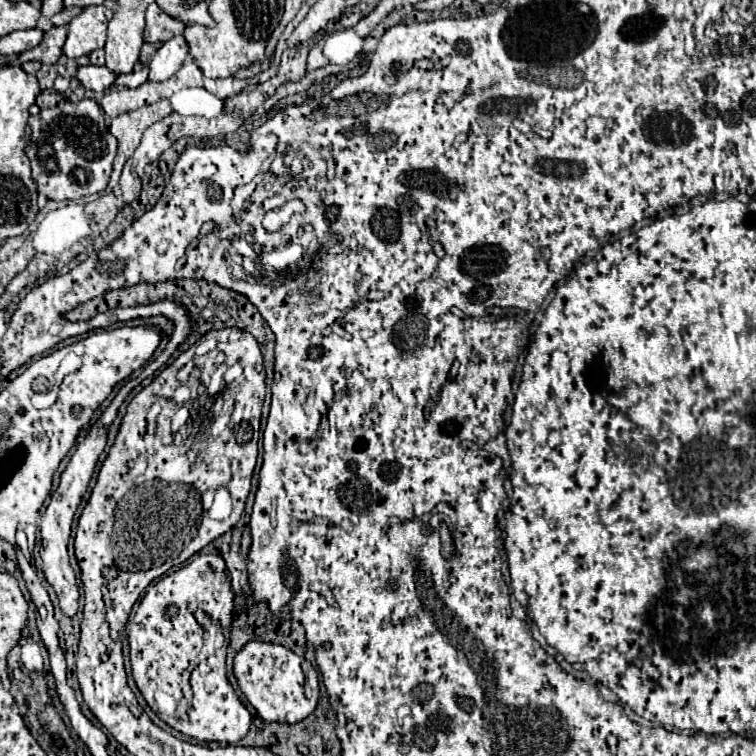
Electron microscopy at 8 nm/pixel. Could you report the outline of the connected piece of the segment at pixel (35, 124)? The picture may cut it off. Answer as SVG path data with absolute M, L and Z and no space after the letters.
M92 98L80 102L66 100L56 108L42 110L38 116L30 116L28 136L32 144L26 146L26 154L32 164L32 178L38 186L38 194L46 196L48 200L76 200L88 194L98 194L108 186L118 142L108 132L108 126L104 122L104 110Z

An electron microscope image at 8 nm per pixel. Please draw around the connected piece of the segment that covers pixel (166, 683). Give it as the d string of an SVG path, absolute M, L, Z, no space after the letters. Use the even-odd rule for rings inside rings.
M198 554L184 568L148 588L128 628L132 676L148 706L168 726L200 742L234 744L246 736L252 718L226 678L226 646L202 656L204 630L194 618L198 610L216 622L220 632L226 634L226 622L234 618L234 592L230 590L230 578L222 556ZM190 666L192 702L184 698L180 688L182 672Z

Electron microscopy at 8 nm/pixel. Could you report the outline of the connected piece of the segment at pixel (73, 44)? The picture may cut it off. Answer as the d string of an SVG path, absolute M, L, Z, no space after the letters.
M88 6L68 24L68 38L64 54L68 58L86 56L98 48L104 48L106 26L112 18L112 10L106 6Z

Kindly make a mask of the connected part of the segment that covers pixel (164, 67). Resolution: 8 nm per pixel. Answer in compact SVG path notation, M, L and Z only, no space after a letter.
M174 36L172 40L164 42L162 48L154 54L152 62L148 64L148 70L150 70L148 80L152 82L168 80L174 72L180 70L186 56L188 56L188 44L184 36Z

